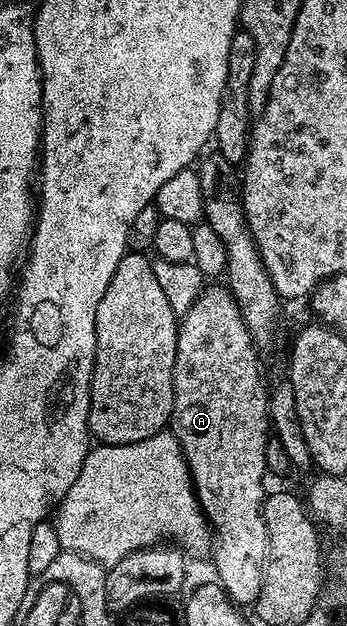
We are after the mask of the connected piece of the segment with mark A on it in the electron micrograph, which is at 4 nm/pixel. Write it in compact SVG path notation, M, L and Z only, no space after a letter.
M202 286L201 296L187 309L185 315L180 316L177 324L177 352L175 353L175 373L173 374L173 418L171 430L179 441L181 452L185 455L185 463L189 466L191 478L198 492L200 506L211 524L213 535L213 567L217 570L216 582L225 588L229 598L238 605L256 604L261 588L261 579L265 576L265 561L269 558L269 538L267 537L267 525L261 516L265 508L267 488L264 487L267 480L266 447L271 438L271 424L269 422L269 391L265 387L265 379L261 376L261 363L257 360L259 349L254 343L247 325L243 321L243 313L235 301L235 297L229 291L228 286L209 287Z

